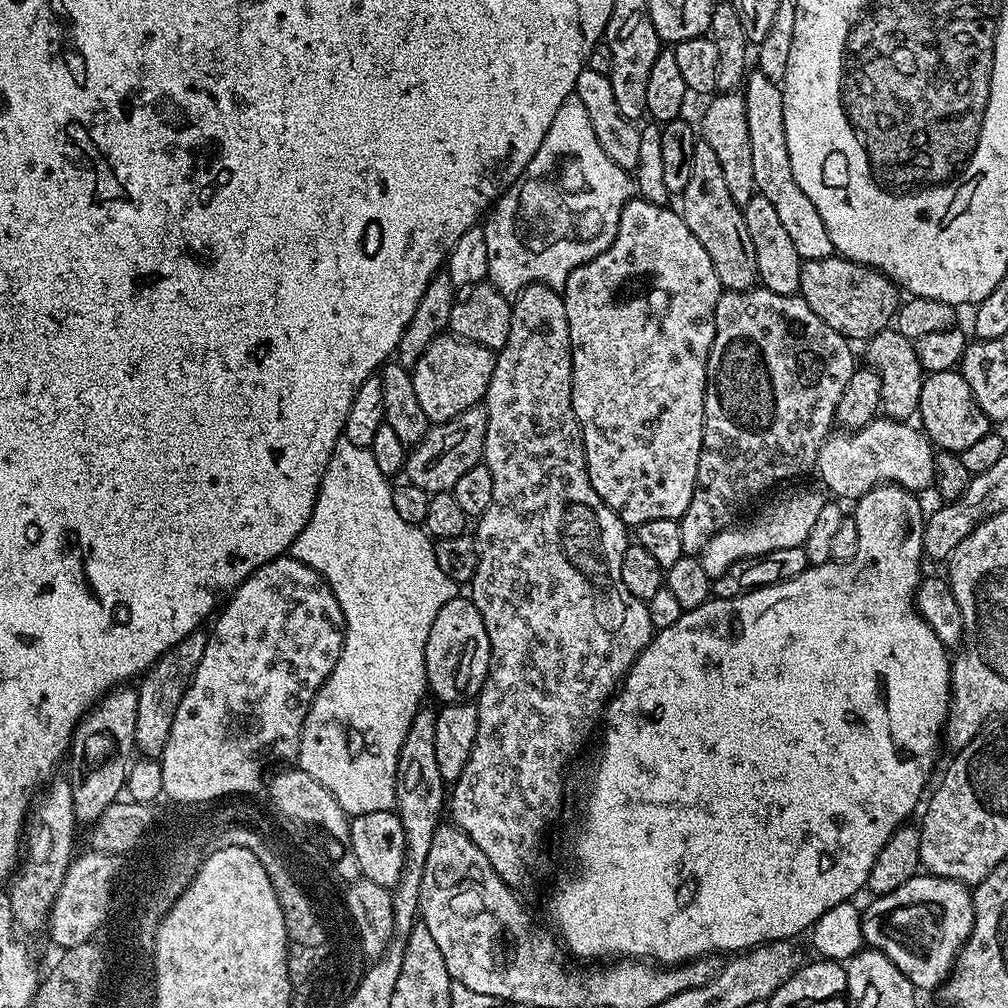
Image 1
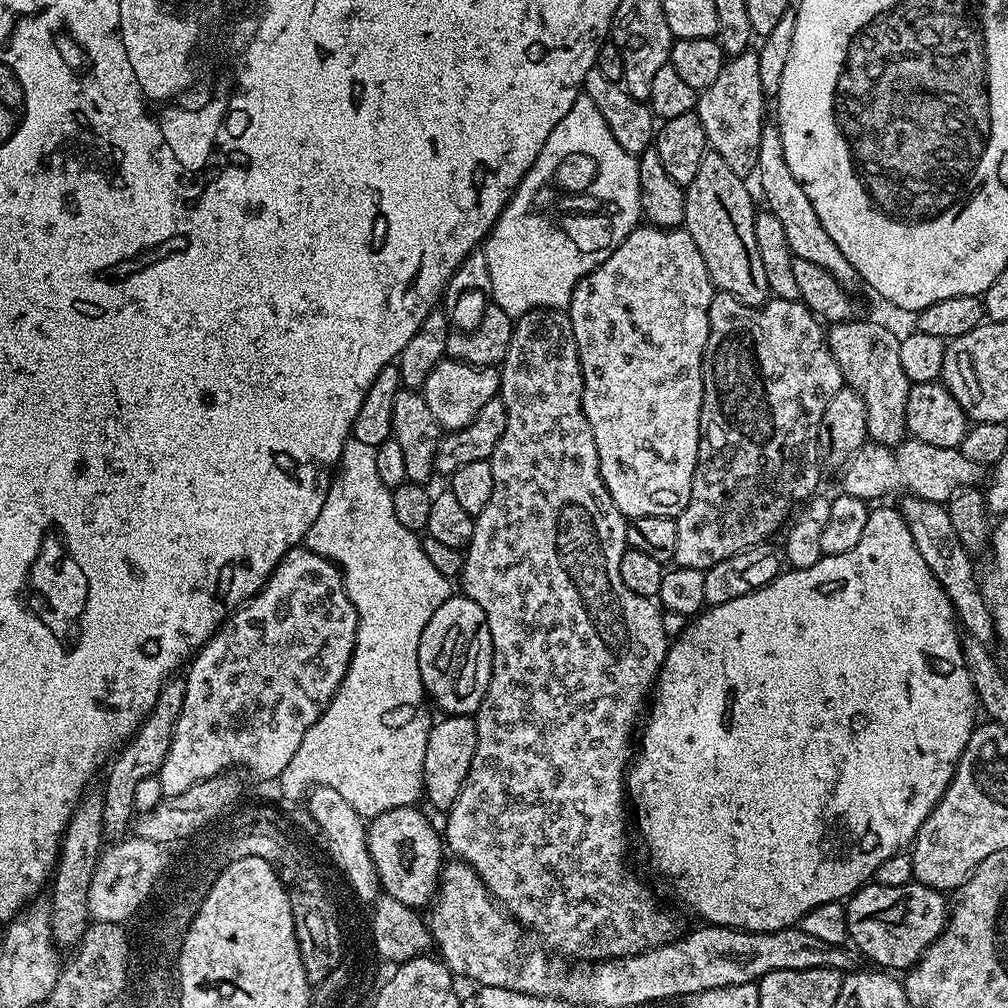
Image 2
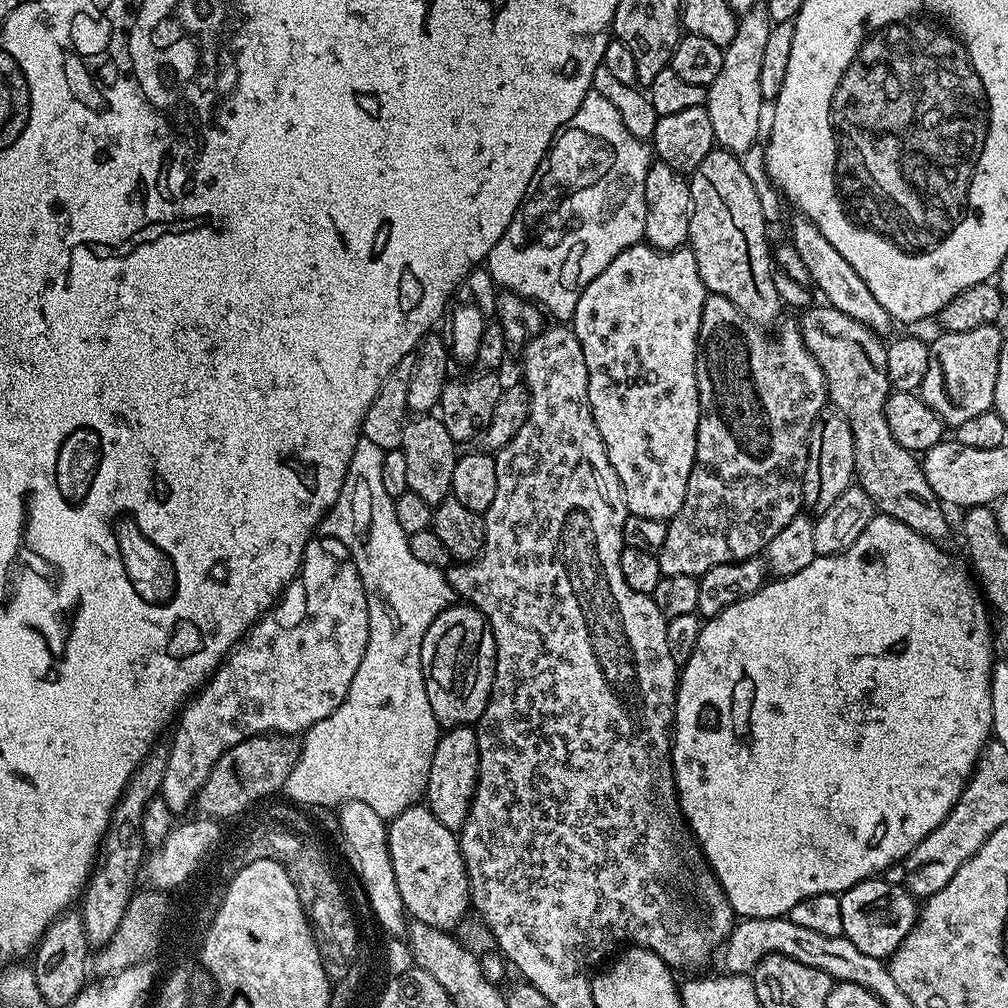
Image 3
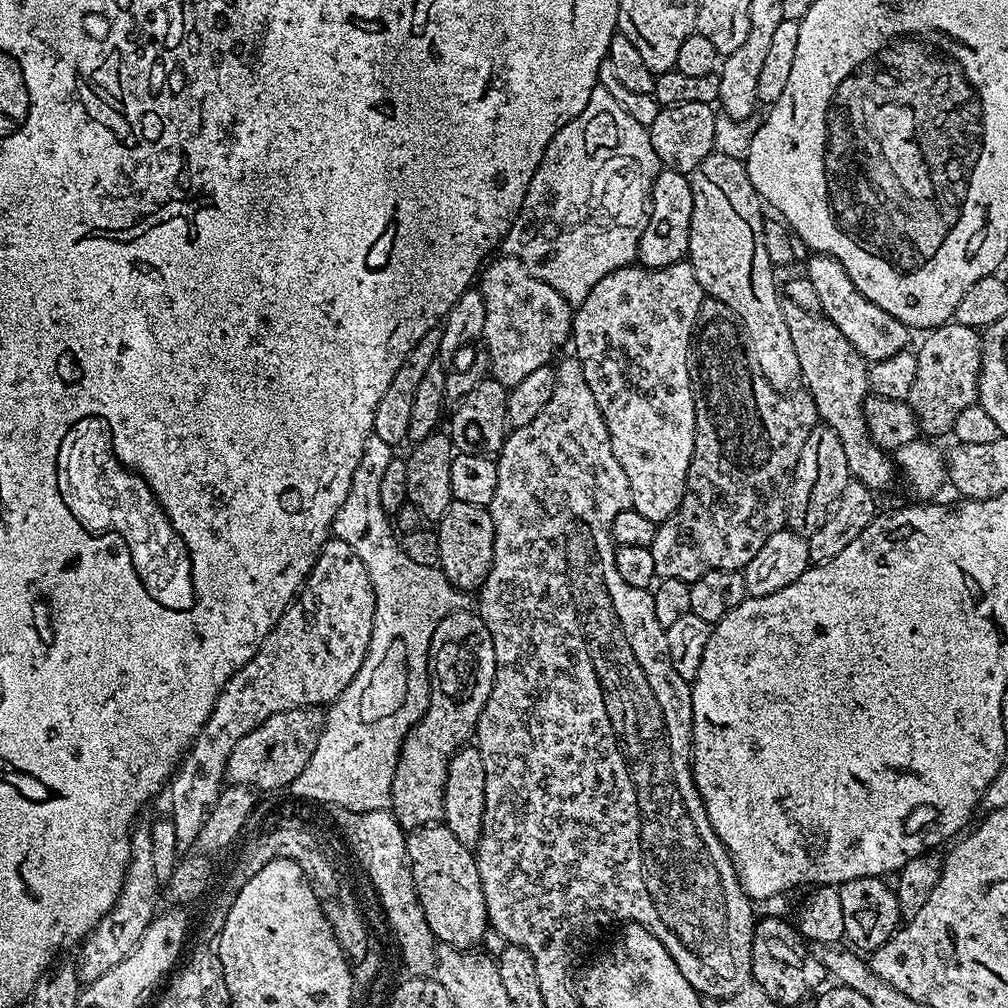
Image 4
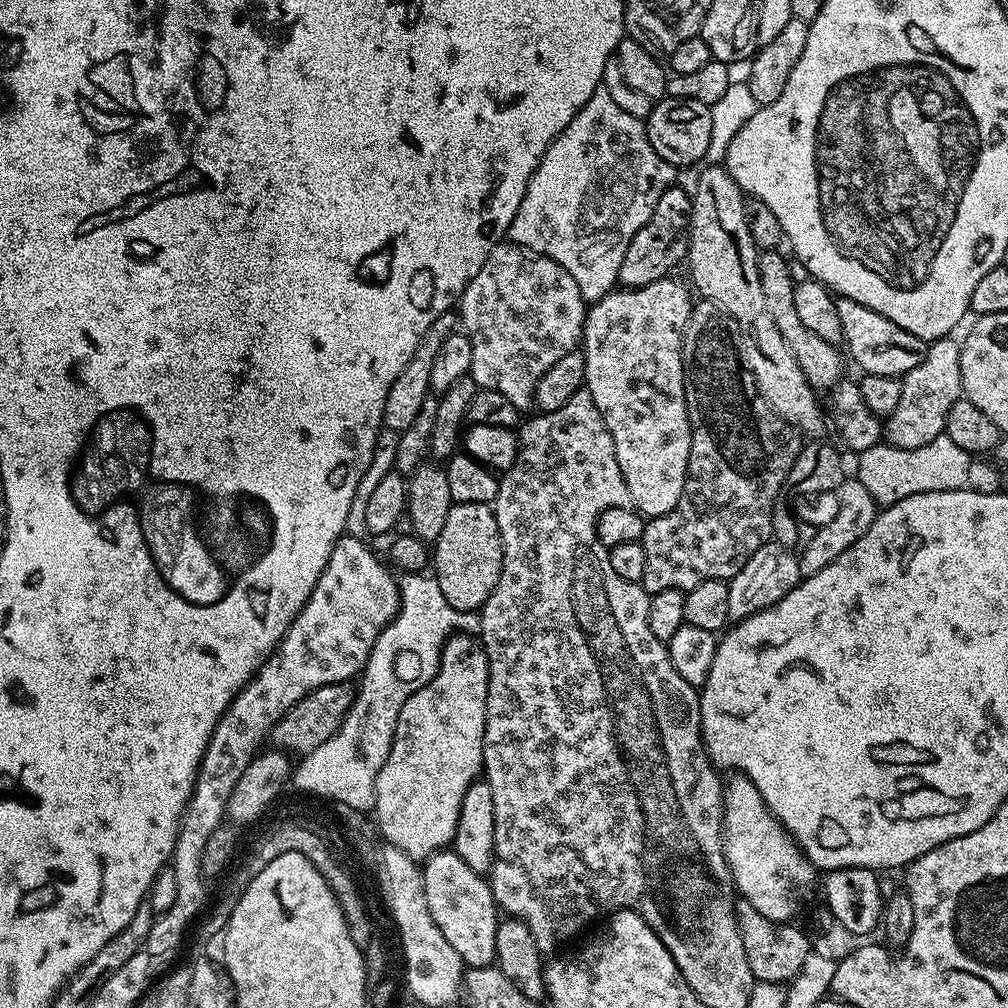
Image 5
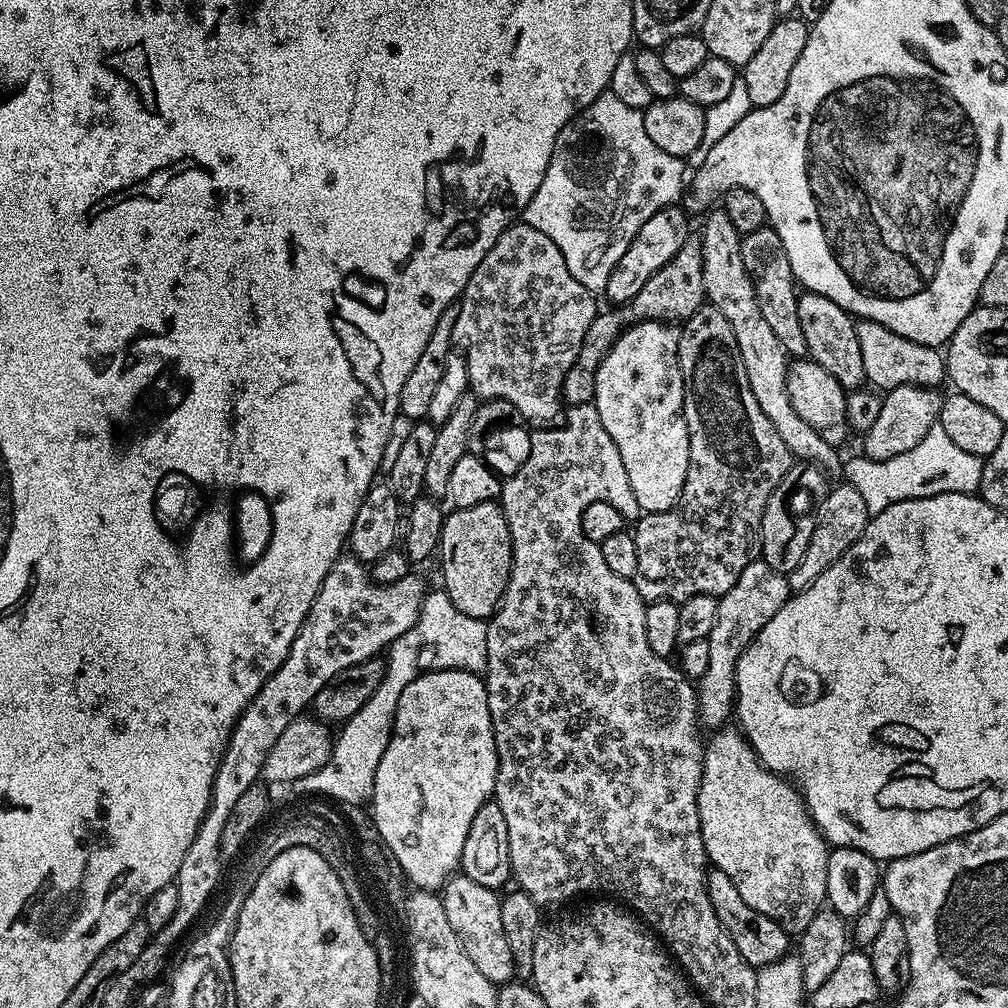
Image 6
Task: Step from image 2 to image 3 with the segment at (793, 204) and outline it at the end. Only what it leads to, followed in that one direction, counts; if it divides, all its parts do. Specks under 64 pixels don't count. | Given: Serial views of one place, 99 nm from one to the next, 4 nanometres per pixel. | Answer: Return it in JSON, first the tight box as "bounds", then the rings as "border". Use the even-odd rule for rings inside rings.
{"bounds":[790,214,893,334],"border":[[[799,214],[793,216],[790,243],[802,257],[808,271],[808,279],[814,288],[816,283],[815,291],[820,291],[828,299],[825,300],[827,307],[842,310],[842,314],[850,314],[854,322],[862,322],[862,326],[877,334],[884,334],[888,327],[893,327],[892,315],[885,310],[882,302],[878,302],[878,298],[874,298],[874,294],[870,294],[870,286],[866,286],[866,282],[858,278],[858,270],[854,270],[854,266],[850,266],[850,262],[846,262],[846,258],[842,258],[842,254],[838,254],[834,246],[830,246],[826,234],[822,234],[822,230],[818,230],[818,226],[810,222],[810,218]]]}

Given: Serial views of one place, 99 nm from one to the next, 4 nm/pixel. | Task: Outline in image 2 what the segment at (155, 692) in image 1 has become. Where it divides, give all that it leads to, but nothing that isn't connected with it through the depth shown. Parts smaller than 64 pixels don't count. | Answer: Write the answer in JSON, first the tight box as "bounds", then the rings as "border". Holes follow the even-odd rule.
{"bounds":[102,678,186,838],"border":[[[169,678],[165,680],[162,690],[158,694],[158,702],[150,710],[150,714],[144,717],[136,733],[115,753],[110,767],[107,769],[108,782],[106,788],[102,790],[104,802],[102,804],[102,826],[104,827],[105,837],[120,838],[125,835],[124,832],[133,827],[134,817],[137,810],[134,804],[134,794],[137,793],[137,787],[140,782],[155,777],[160,771],[162,762],[166,762],[166,754],[170,750],[170,742],[174,742],[174,726],[178,722],[178,714],[182,714],[182,702],[186,699],[186,682],[183,678]]]}

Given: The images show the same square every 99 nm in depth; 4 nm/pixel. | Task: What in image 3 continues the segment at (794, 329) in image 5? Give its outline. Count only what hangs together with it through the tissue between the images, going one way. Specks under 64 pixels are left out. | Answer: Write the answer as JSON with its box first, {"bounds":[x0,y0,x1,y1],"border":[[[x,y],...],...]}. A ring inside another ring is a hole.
{"bounds":[798,306,948,542],"border":[[[808,306],[803,309],[804,317],[798,320],[798,327],[806,350],[822,366],[822,374],[826,378],[828,399],[831,407],[841,412],[850,422],[850,434],[854,434],[854,466],[856,474],[855,483],[866,494],[870,494],[872,507],[881,516],[889,516],[922,534],[927,540],[944,542],[948,536],[948,516],[945,505],[930,490],[930,482],[926,482],[921,461],[917,453],[898,446],[898,442],[890,434],[890,426],[886,423],[886,398],[889,394],[888,375],[886,374],[886,344],[877,333],[871,332],[862,322],[854,322],[850,314],[842,314],[842,310],[827,306]]]}

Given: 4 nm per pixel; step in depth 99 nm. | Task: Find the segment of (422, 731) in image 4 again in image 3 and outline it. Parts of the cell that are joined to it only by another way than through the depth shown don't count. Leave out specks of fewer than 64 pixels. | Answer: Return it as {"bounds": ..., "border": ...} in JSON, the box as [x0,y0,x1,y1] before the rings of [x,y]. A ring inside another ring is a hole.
{"bounds":[420,602,495,726],"border":[[[464,602],[453,603],[434,622],[430,622],[430,630],[426,630],[426,638],[422,638],[422,654],[420,655],[424,671],[426,694],[430,698],[432,712],[444,726],[472,726],[479,721],[486,710],[488,699],[492,697],[492,683],[495,678],[495,638],[488,619],[478,609]]]}

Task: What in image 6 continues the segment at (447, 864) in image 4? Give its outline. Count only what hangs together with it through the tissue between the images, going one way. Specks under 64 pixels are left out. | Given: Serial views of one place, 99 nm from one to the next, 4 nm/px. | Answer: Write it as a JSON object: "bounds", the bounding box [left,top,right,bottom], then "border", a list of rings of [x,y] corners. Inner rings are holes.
{"bounds":[440,874,515,986],"border":[[[457,874],[444,885],[440,897],[451,929],[462,942],[470,962],[490,983],[497,986],[509,983],[515,977],[515,968],[510,946],[507,945],[506,936],[502,933],[502,912],[497,891],[479,885],[469,876]]]}

